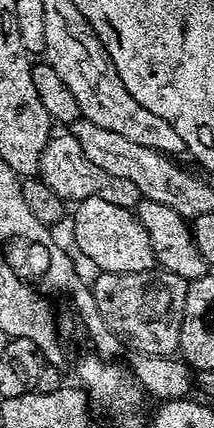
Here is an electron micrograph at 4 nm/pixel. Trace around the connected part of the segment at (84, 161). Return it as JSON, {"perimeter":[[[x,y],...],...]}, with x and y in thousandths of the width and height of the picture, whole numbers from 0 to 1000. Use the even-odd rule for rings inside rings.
{"perimeter":[[[280,304],[229,318],[224,339],[187,371],[182,409],[215,435],[234,435],[234,444],[252,444],[252,453],[271,453],[304,472],[369,472],[425,458],[472,458],[495,463],[495,472],[533,472],[533,481],[631,488],[664,465],[626,425],[542,416],[439,388],[327,304]]]}

